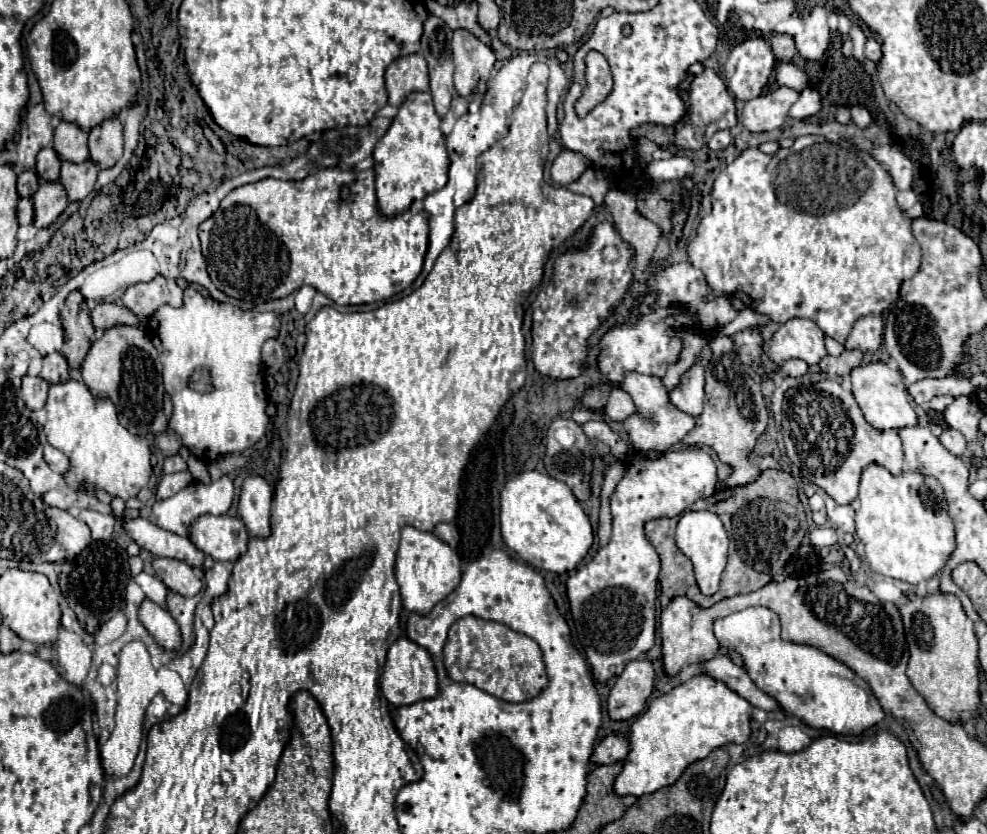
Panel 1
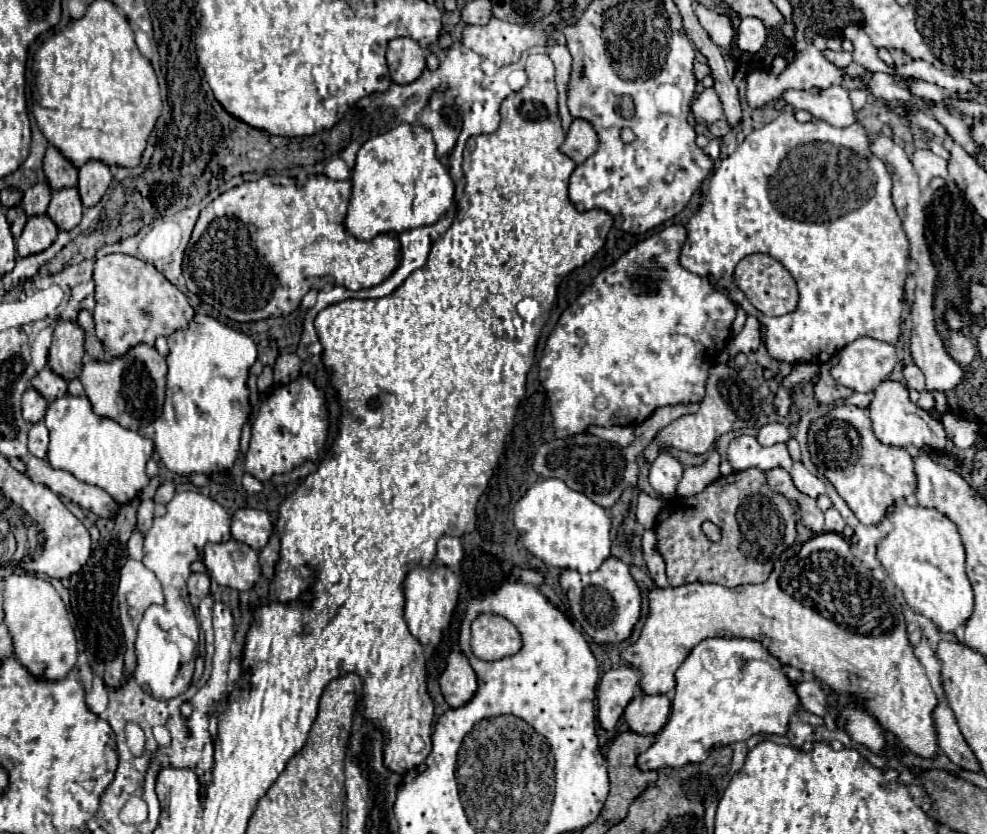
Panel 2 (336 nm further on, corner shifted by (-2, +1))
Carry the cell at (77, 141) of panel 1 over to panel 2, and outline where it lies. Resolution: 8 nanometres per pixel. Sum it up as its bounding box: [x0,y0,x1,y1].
[44,146,78,190]

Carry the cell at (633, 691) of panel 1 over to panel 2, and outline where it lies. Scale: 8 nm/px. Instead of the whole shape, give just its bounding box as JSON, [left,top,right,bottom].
[598,666,640,730]

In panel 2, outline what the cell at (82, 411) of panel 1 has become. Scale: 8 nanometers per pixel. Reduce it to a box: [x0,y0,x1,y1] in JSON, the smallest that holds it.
[44,394,154,504]

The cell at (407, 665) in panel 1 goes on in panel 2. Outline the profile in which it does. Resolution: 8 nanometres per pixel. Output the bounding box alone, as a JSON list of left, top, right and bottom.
[438,652,476,708]

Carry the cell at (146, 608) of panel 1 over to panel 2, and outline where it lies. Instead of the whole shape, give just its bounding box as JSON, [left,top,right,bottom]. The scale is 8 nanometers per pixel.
[134,492,230,698]

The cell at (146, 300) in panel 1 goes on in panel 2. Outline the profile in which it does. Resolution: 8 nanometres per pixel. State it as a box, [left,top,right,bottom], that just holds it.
[94,254,194,356]

